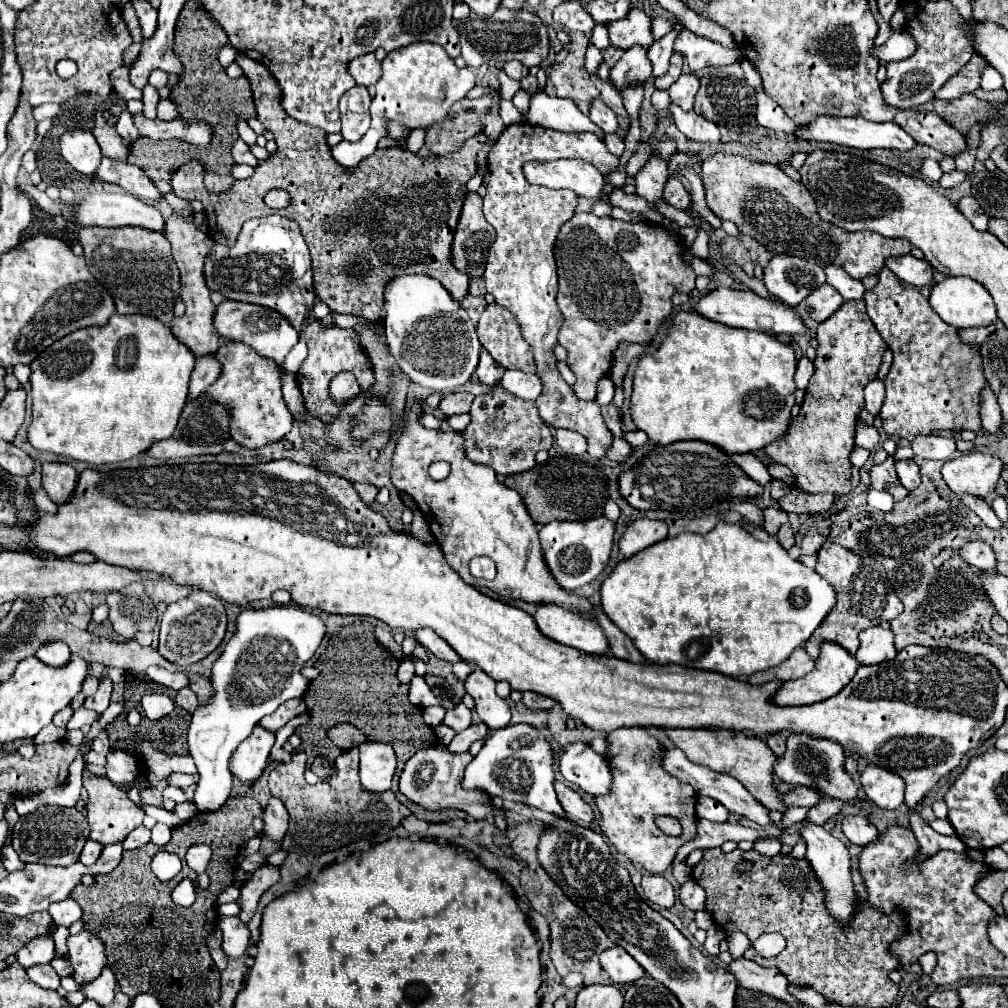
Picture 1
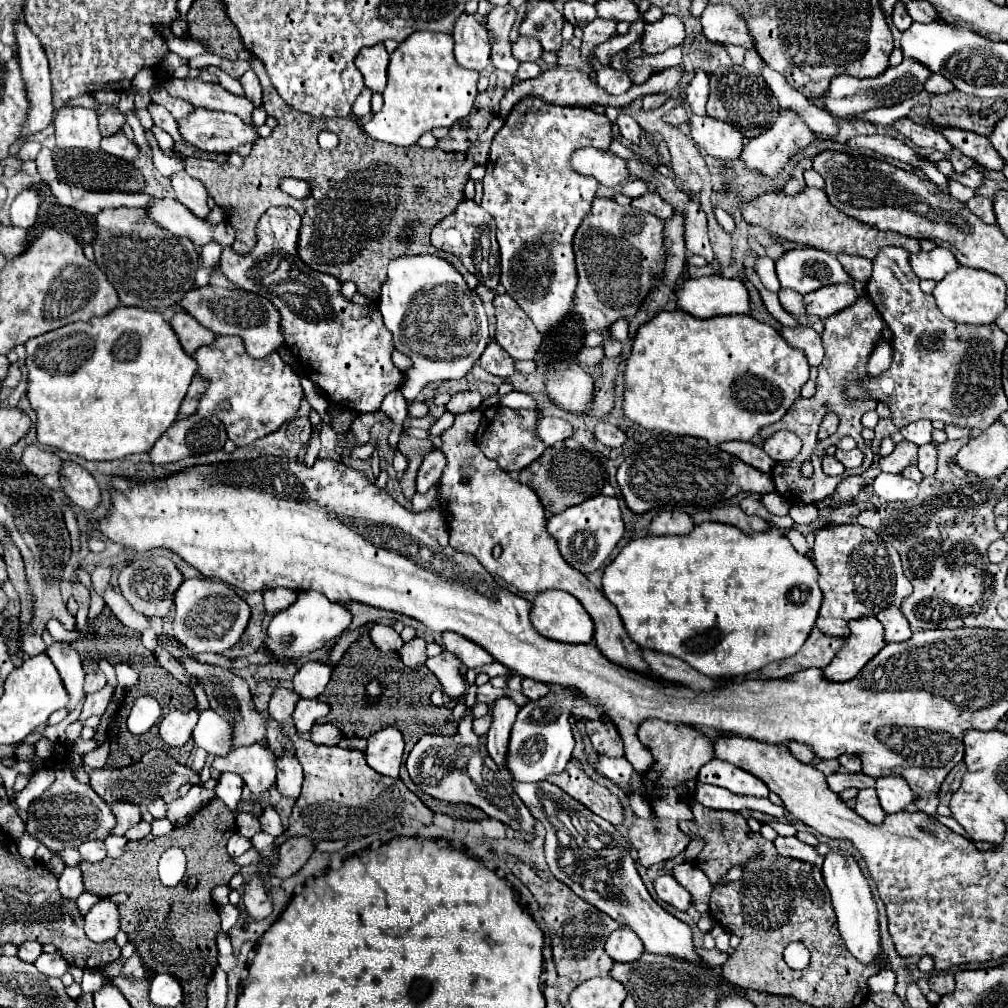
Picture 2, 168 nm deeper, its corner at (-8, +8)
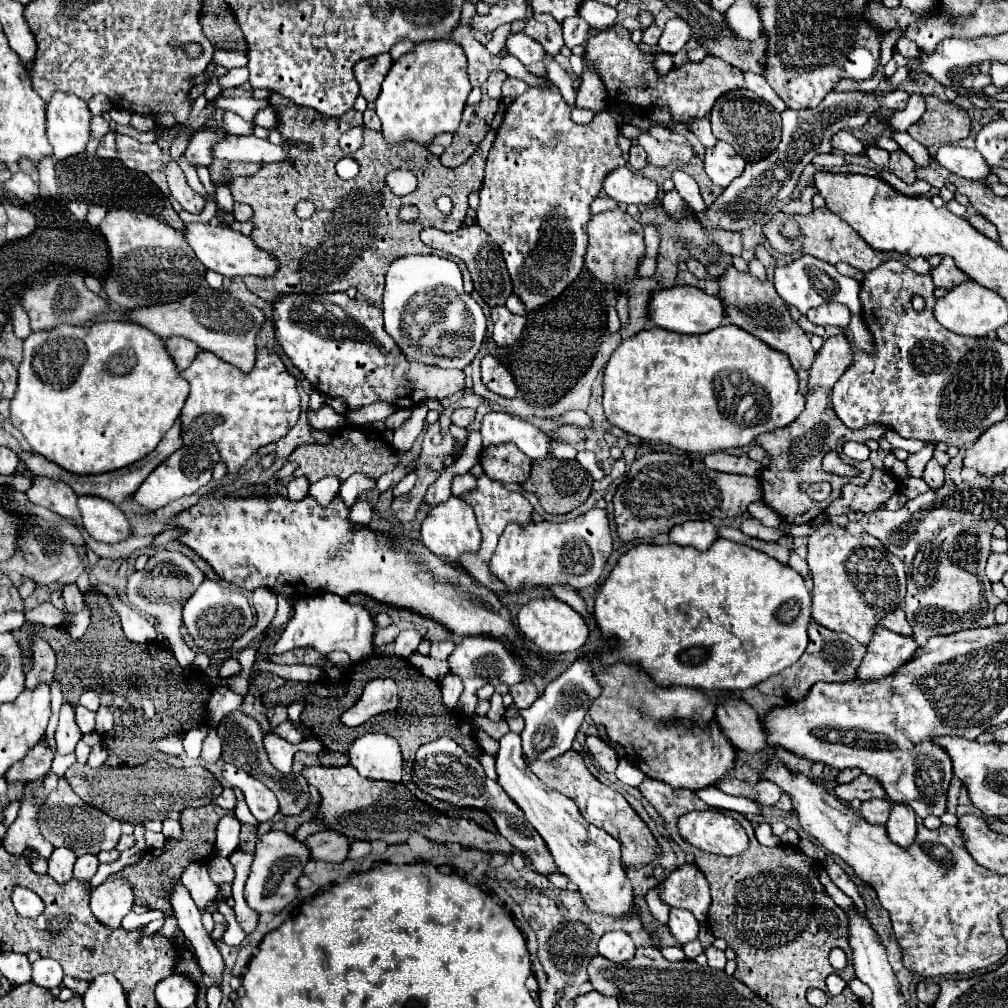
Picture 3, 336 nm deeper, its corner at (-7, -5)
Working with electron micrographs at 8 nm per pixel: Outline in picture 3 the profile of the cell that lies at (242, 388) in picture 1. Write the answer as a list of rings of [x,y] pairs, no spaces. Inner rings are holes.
[[[270,348],[256,350],[256,364],[248,374],[212,352],[202,350],[180,376],[190,384],[190,396],[180,414],[182,438],[192,438],[194,434],[194,438],[214,442],[220,452],[220,462],[228,468],[226,474],[240,472],[258,448],[286,436],[298,420],[300,396],[296,392],[296,378]]]

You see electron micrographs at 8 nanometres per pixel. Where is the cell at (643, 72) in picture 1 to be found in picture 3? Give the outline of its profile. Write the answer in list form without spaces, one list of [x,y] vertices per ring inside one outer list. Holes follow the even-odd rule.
[[[674,18],[666,22],[666,28],[660,36],[660,48],[668,54],[678,52],[680,48],[684,48],[684,44],[690,40],[690,26],[688,22],[682,22],[684,18]]]

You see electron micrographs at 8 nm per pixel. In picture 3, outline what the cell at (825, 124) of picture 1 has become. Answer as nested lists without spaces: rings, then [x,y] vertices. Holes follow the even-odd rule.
[[[946,144],[946,146],[938,148],[936,160],[940,162],[940,166],[944,166],[946,170],[954,172],[960,178],[984,182],[990,174],[990,166],[984,162],[982,154],[974,148]]]

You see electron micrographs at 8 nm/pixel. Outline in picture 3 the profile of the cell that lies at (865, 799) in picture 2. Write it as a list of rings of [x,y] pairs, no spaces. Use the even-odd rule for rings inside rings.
[[[884,798],[884,800],[866,800],[866,802],[862,802],[860,812],[862,812],[864,820],[870,822],[870,824],[886,824],[888,814],[890,814],[890,806],[892,806],[892,802],[888,798]]]

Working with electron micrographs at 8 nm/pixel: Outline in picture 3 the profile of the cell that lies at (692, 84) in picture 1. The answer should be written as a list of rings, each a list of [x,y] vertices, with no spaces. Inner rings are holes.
[[[708,118],[694,120],[694,122],[690,124],[690,130],[692,130],[692,134],[694,134],[706,148],[716,146],[718,140],[714,138],[714,134],[712,134],[712,130],[710,130],[710,120],[708,120]]]

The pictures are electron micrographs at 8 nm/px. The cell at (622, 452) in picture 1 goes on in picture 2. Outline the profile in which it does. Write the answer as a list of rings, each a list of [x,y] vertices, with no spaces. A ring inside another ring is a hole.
[[[607,421],[597,423],[595,437],[597,437],[597,439],[603,443],[603,445],[607,445],[607,447],[611,447],[611,449],[621,447],[621,445],[627,441],[627,435],[625,435],[625,433],[623,433],[619,427],[615,427],[615,425],[607,423]]]

